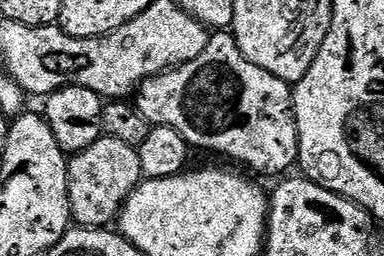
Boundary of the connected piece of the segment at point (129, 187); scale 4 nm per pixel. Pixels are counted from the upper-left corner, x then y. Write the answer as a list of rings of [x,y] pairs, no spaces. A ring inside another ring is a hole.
[[[100,136],[93,146],[76,152],[67,162],[67,189],[72,221],[81,228],[107,228],[120,219],[123,207],[133,190],[144,179],[139,150],[117,142],[117,138]]]

